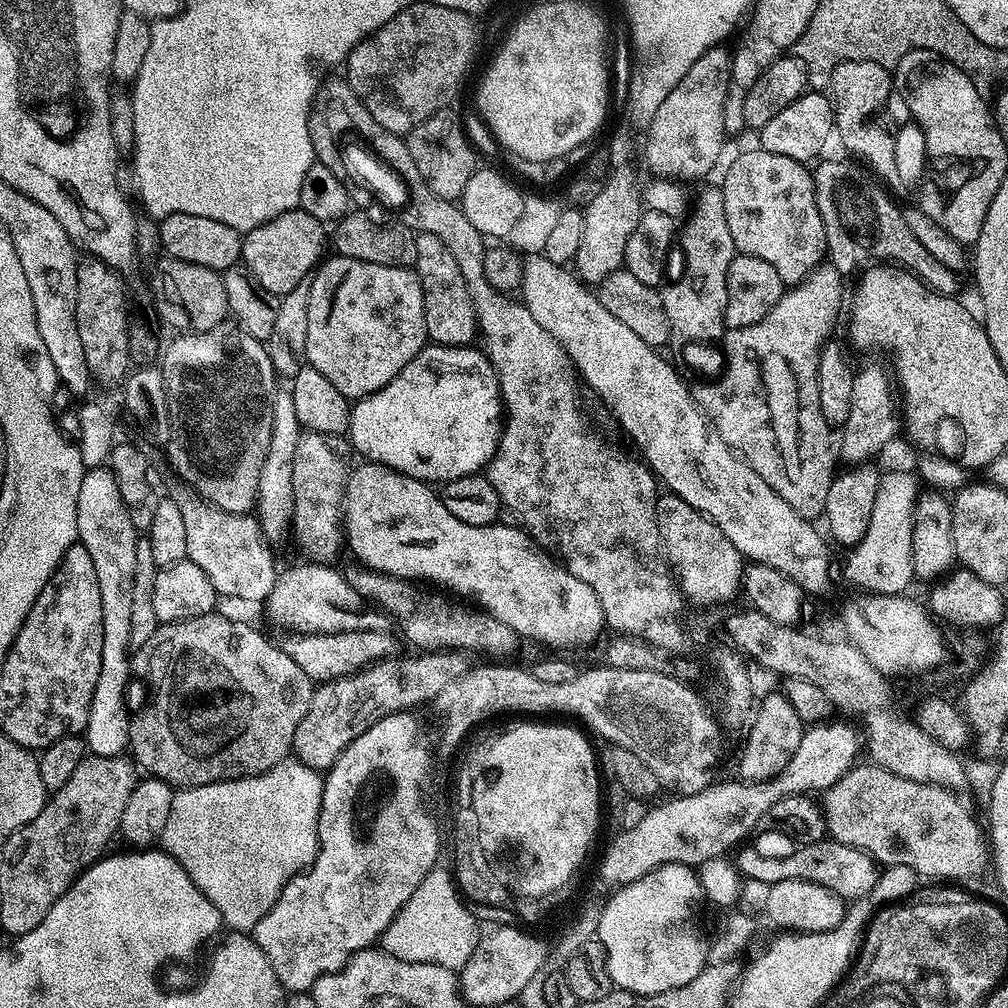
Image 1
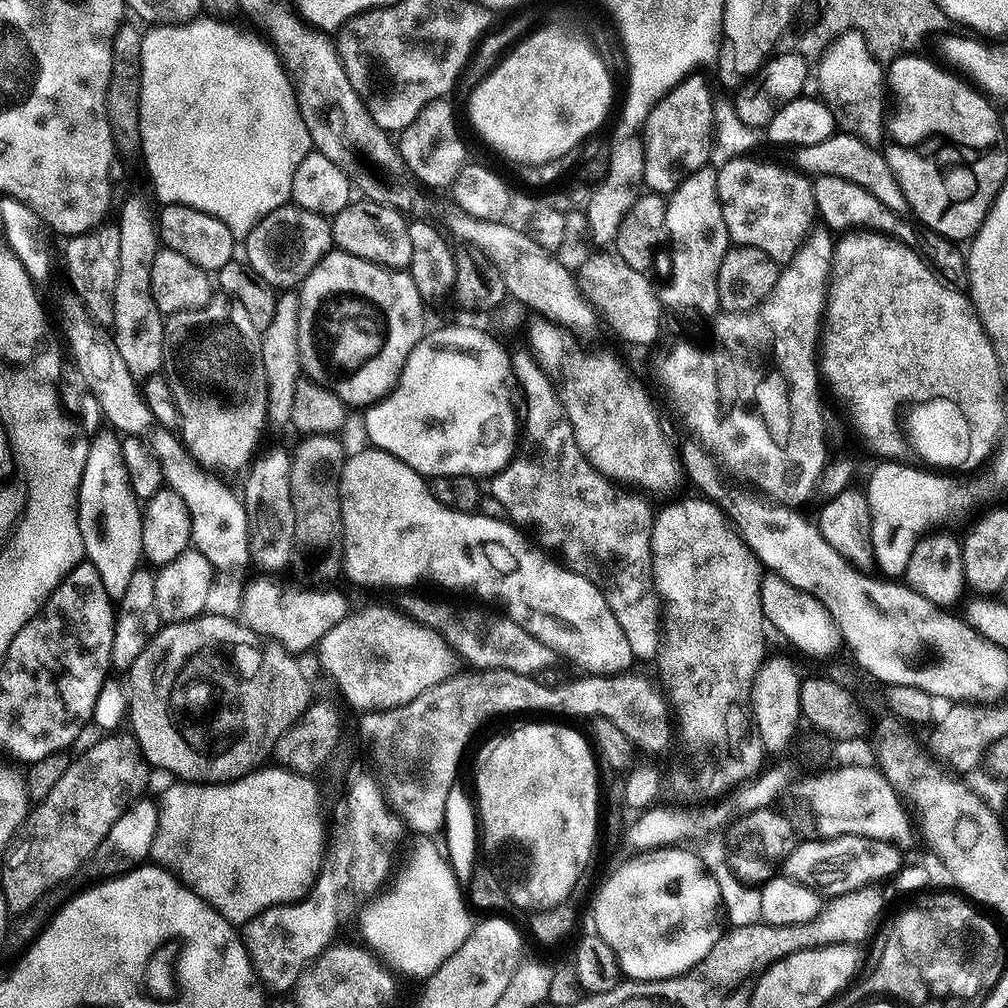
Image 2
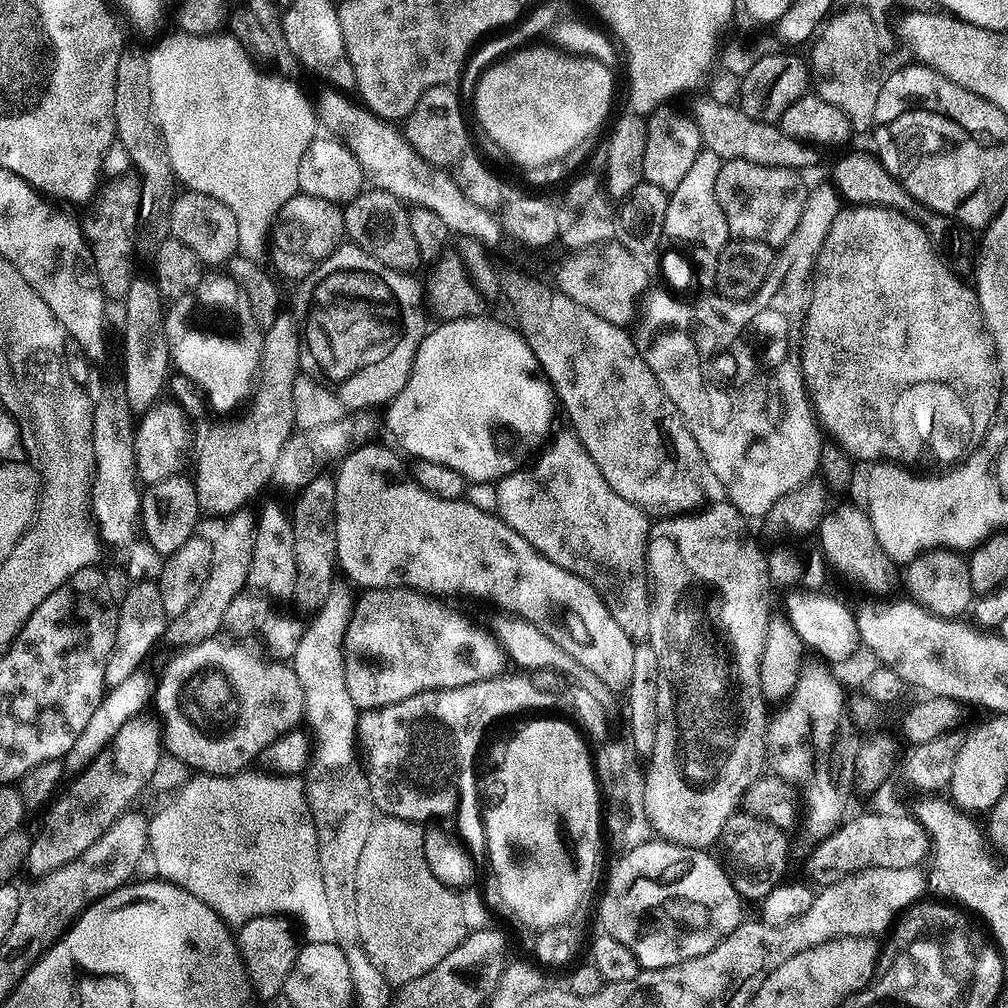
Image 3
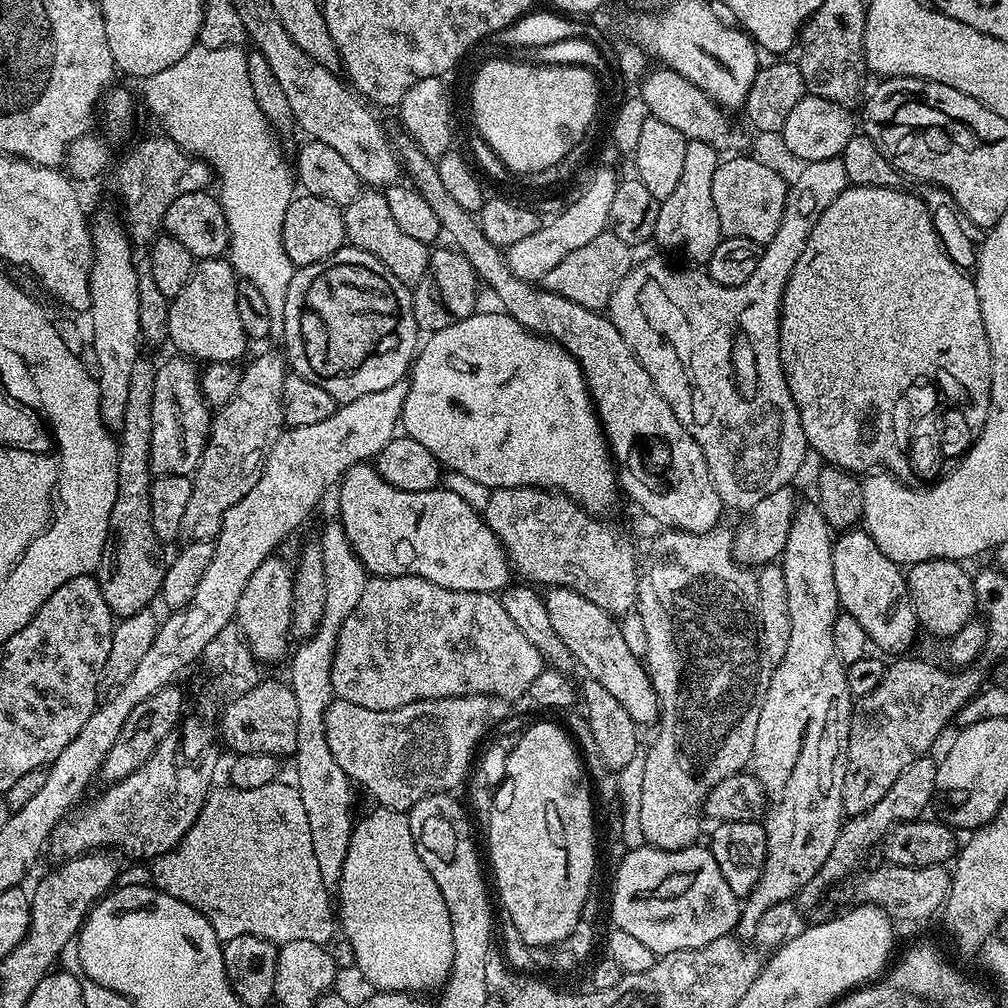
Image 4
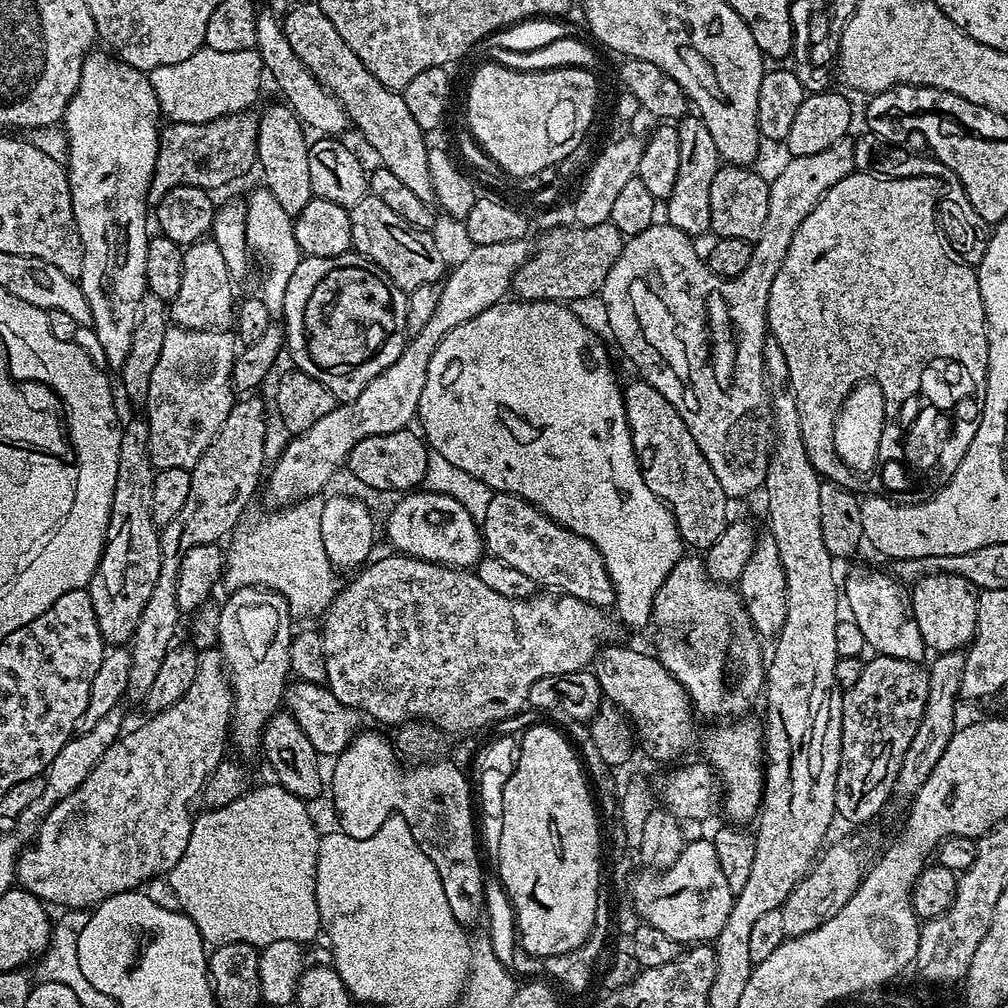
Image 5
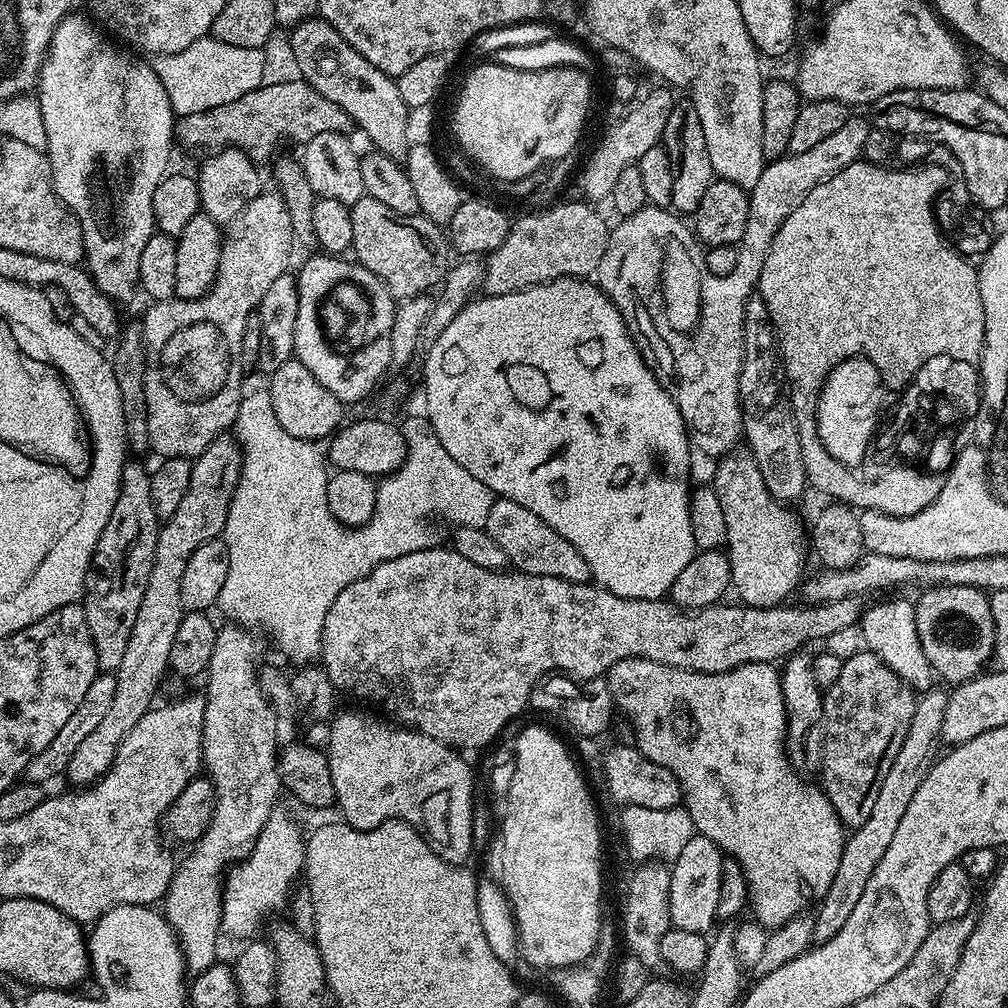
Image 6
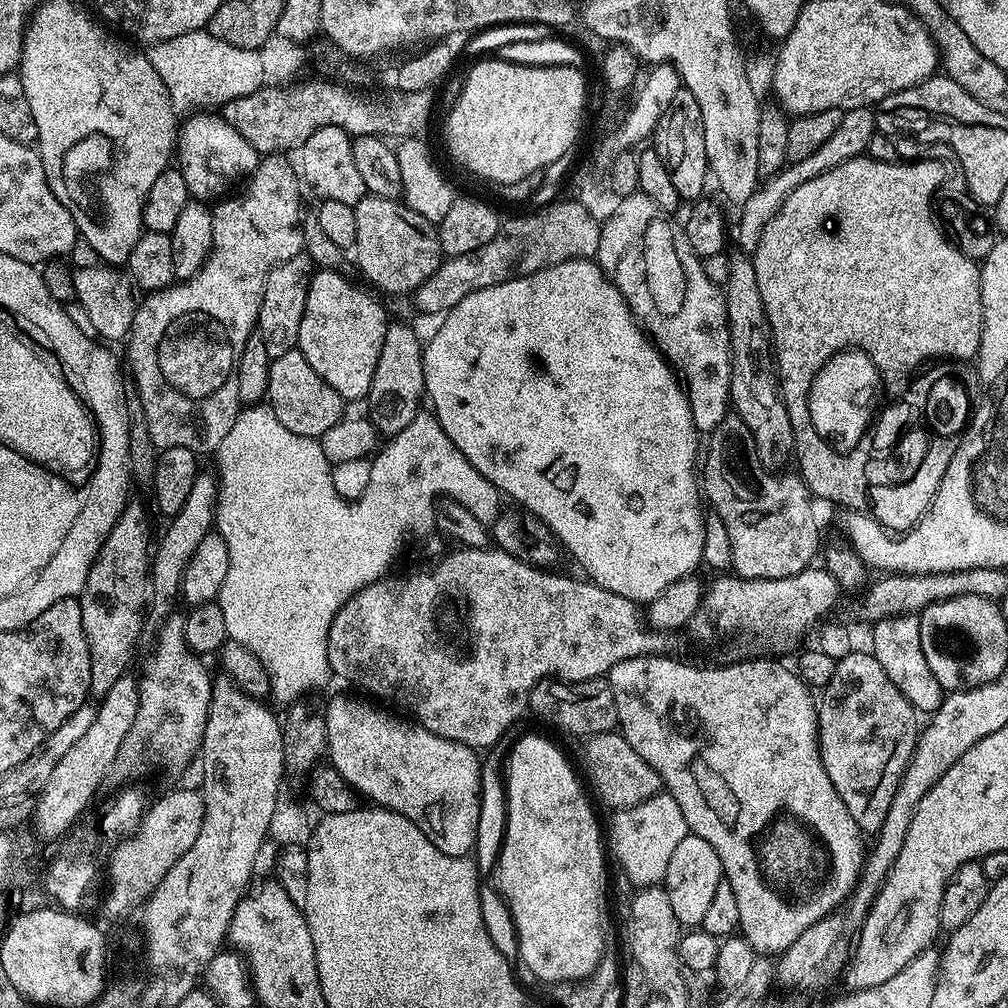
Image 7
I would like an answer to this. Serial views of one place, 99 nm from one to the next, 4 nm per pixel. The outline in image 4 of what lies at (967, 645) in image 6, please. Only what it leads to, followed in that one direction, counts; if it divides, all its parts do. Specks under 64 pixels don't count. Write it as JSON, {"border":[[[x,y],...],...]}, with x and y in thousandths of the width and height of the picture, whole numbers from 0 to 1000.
{"border":[[[920,556],[906,560],[900,564],[901,588],[909,606],[909,618],[916,626],[918,623],[929,631],[939,633],[950,629],[950,625],[954,625],[954,621],[958,621],[958,617],[962,617],[969,610],[970,604],[964,580],[965,568],[959,567],[956,563],[957,561],[950,556]]]}

